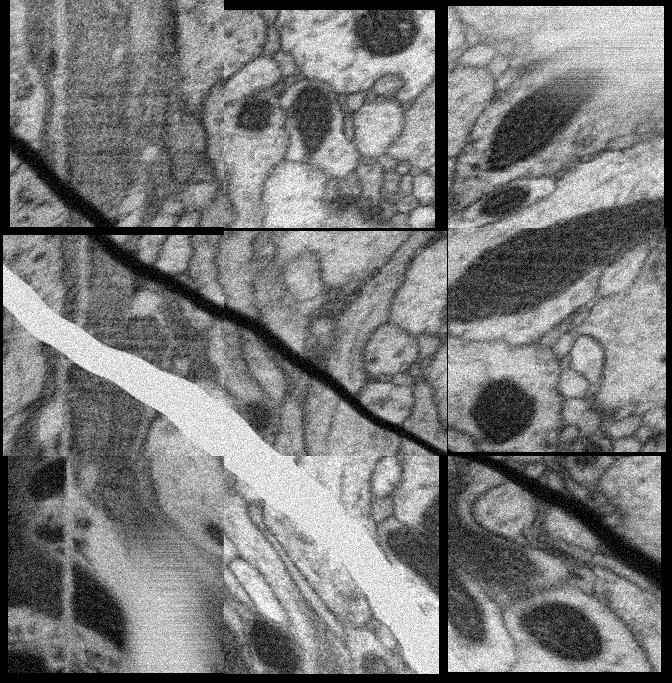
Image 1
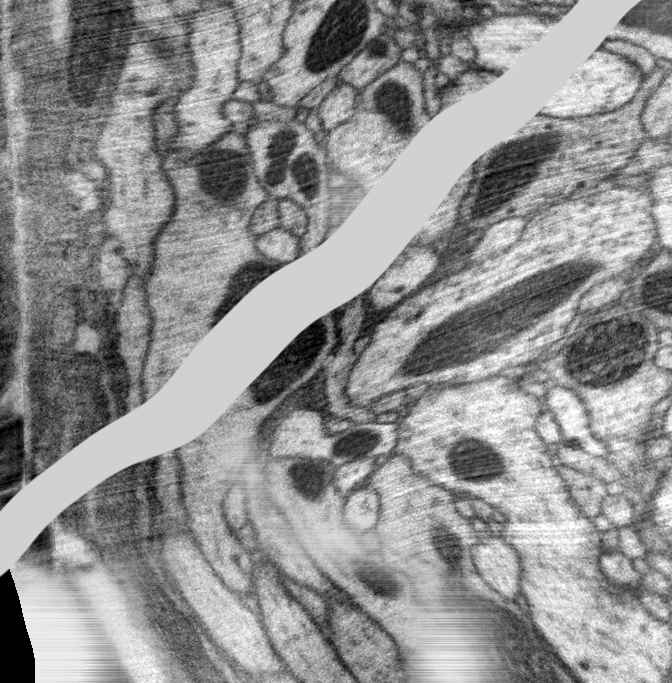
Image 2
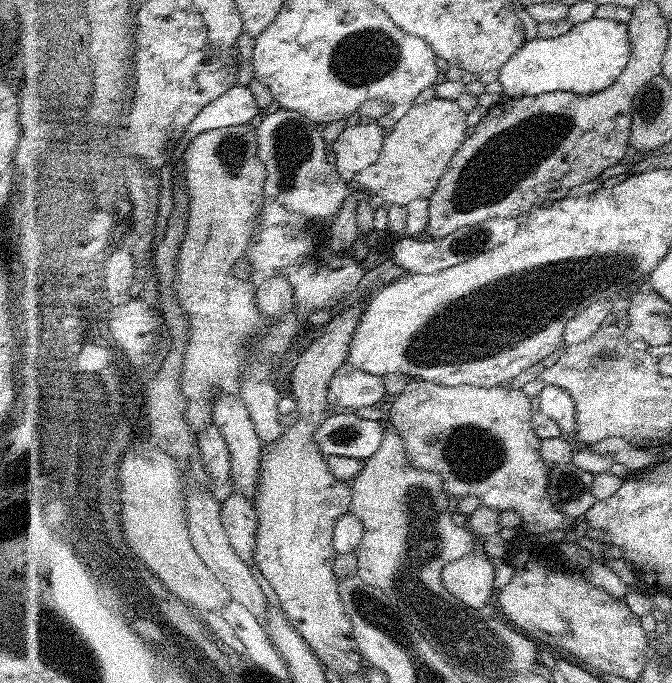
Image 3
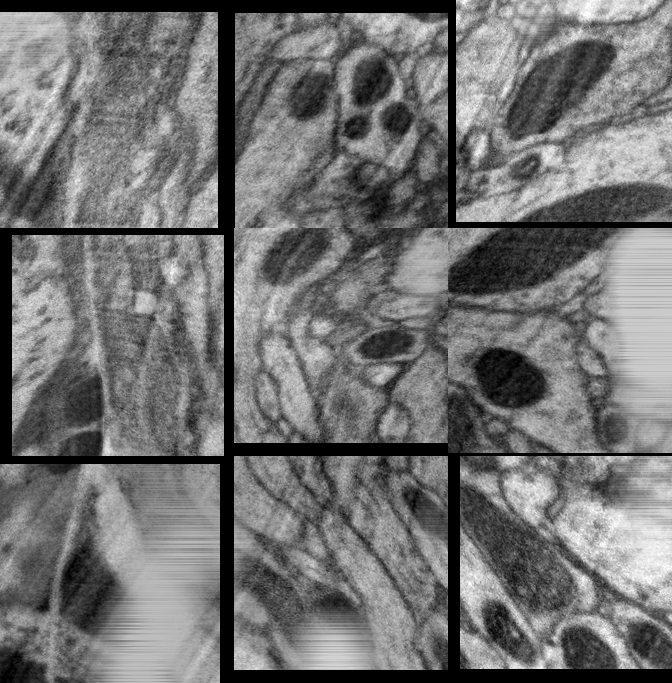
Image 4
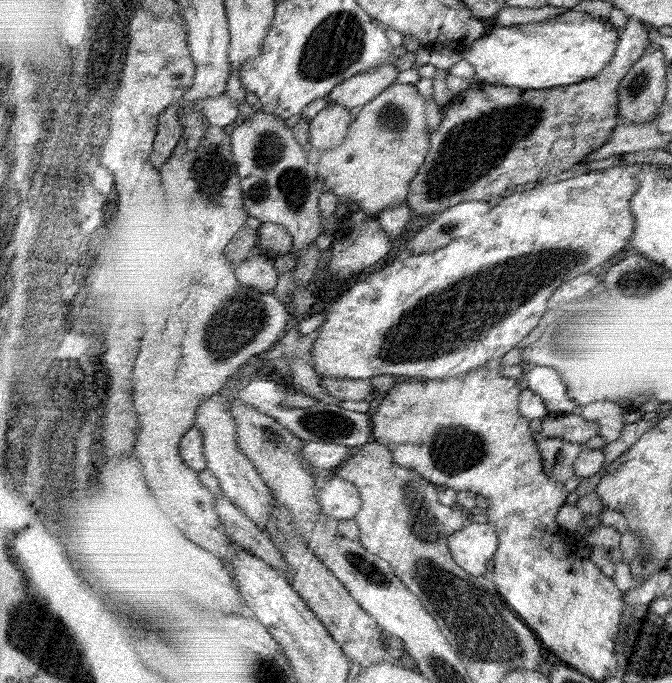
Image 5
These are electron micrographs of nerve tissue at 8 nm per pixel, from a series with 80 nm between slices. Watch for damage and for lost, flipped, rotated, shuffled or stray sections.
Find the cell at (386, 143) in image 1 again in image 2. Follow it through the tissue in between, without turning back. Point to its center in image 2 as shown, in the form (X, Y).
(339, 106)

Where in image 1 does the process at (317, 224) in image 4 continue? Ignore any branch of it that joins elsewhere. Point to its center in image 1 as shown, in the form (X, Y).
(302, 277)

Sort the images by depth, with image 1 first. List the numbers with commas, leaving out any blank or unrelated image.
1, 3, 4, 5, 2

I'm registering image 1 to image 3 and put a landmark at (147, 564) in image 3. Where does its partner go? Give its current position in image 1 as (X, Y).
(180, 523)

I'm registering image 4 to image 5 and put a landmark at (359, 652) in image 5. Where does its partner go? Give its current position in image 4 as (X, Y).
(427, 610)

